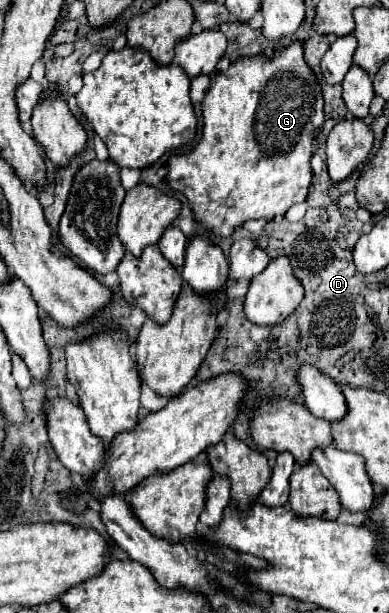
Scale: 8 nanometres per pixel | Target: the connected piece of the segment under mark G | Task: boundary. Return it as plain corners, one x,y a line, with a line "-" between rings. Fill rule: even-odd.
293,41
287,47
275,49
269,59
265,55
237,57
229,65
227,71
221,71
221,73
215,73
213,75
211,87
209,87
209,91
205,93
205,99
203,99
203,135
201,135
201,141
195,145
193,151
189,151
185,155
173,155
169,159
169,183
171,183
171,187
179,189
189,199
189,205
195,211
195,217
205,227
209,227
211,231
215,231
215,235
219,235
219,237
231,237
231,233
239,225
243,225
245,221
249,221
249,219
261,219
261,217
263,219
275,219
275,217
283,217
289,207
293,207
293,205
297,205
297,203
301,203
301,201
307,199
307,191
309,191
311,177
313,177
313,171
311,171
311,165
309,165
311,155
313,155
313,141
317,137
317,129
321,131
323,123
325,123
325,113
323,113
321,85
317,81
317,75
311,71
311,67
307,65
307,61
303,59
303,43

